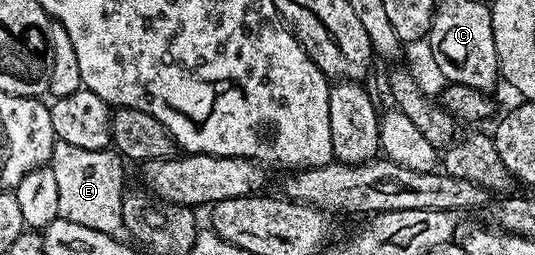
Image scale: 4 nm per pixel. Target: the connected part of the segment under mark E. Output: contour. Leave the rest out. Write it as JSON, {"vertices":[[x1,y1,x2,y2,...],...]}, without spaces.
{"vertices":[[57,142,52,147,50,167,54,174,54,182,58,182,59,219,78,222,78,226,90,226,90,230,119,237,124,232,120,209,122,192,121,189,116,189,116,167,119,164,122,164,122,157,115,150,82,150,82,146]]}

